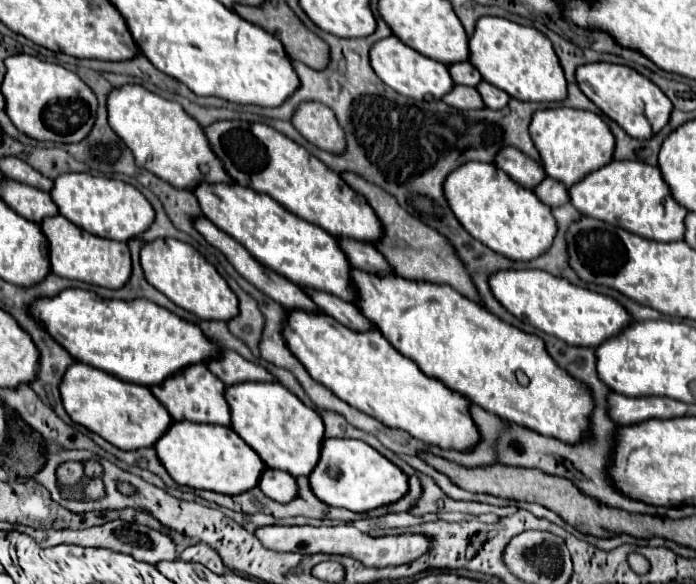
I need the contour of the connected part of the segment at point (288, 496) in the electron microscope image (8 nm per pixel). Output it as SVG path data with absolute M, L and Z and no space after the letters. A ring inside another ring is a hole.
M267 468L261 476L259 488L277 502L289 502L293 500L293 496L297 496L297 480L283 470Z

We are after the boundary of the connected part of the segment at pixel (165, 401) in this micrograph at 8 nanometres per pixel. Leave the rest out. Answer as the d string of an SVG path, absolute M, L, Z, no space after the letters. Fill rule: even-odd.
M205 364L187 366L177 376L169 376L165 382L151 388L151 392L159 398L159 402L169 410L175 422L203 422L203 424L221 424L231 426L231 412L225 400L225 384L205 368Z

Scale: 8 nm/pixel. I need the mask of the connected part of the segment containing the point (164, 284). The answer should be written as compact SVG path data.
M163 238L147 242L141 250L141 266L149 284L163 292L171 302L195 314L201 320L231 320L237 316L237 296L215 270L211 262L203 258L191 244L175 238Z

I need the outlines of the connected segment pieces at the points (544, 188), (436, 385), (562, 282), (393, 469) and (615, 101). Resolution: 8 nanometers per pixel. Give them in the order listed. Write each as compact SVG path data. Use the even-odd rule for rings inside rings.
M545 178L539 186L537 186L537 192L535 192L547 206L555 208L555 206L563 206L569 202L569 192L567 192L567 198L565 198L565 184L553 180L553 178Z
M301 310L289 312L287 322L289 324L285 324L285 328L283 328L283 336L285 336L289 350L301 360L305 370L317 382L327 386L335 396L339 396L353 408L373 416L375 420L379 420L381 424L385 424L389 428L401 428L425 444L433 444L439 448L457 448L461 452L469 452L469 448L473 448L473 444L479 444L481 434L469 414L469 404L471 404L469 398L447 388L441 380L429 378L427 374L423 374L413 360L403 356L393 346L389 346L389 342L383 338L383 334L379 330L353 332L327 314L319 316L319 314L307 314Z
M505 270L489 278L495 298L517 318L523 318L531 326L565 340L567 344L591 346L617 336L625 324L631 324L631 314L613 298L575 286L565 278L557 278L543 270Z
M329 438L323 444L321 460L309 476L311 488L319 500L329 506L347 508L351 512L369 512L379 506L389 506L403 498L409 492L409 478L407 474L379 454L373 446L365 444L363 440L351 438ZM337 466L337 476L333 478L327 470Z
M593 62L579 66L577 84L589 100L593 100L611 120L615 120L633 138L649 140L657 132L661 132L663 126L669 124L673 110L671 100L661 92L659 86L655 86L649 78L629 66L609 62Z

